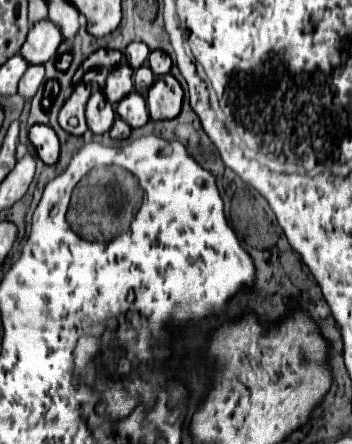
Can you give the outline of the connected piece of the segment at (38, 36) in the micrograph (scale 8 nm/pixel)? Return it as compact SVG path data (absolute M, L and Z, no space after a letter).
M43 20L29 30L27 40L21 48L21 56L27 60L27 64L45 64L55 54L59 44L61 44L59 28L51 24L51 20Z

